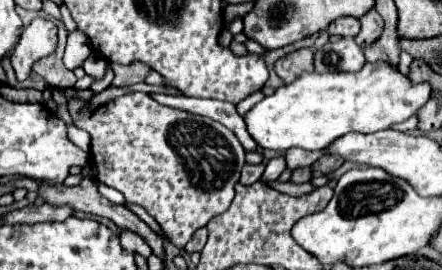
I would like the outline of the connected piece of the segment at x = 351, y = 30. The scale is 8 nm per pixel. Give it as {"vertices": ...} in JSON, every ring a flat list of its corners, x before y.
{"vertices":[[338,18,336,22,332,22,328,26,328,32,330,34,336,34,336,36,344,36,344,38,354,38,360,30,360,22,356,18]]}

